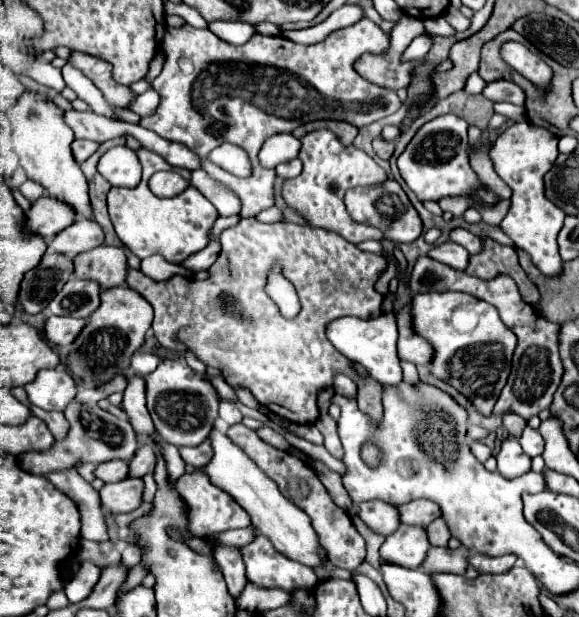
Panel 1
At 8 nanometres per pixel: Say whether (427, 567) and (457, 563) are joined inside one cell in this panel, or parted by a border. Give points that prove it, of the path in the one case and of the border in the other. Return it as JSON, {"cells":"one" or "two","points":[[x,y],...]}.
{"cells":"one","points":[[442,565]]}

